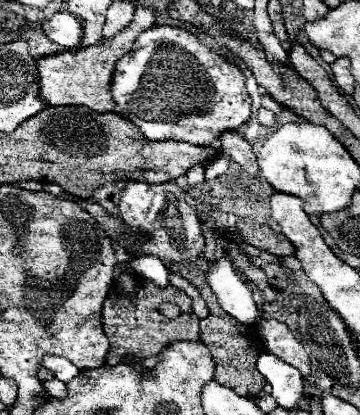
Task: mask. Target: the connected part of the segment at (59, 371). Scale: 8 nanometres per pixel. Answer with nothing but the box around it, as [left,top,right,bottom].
[42,355,80,383]

